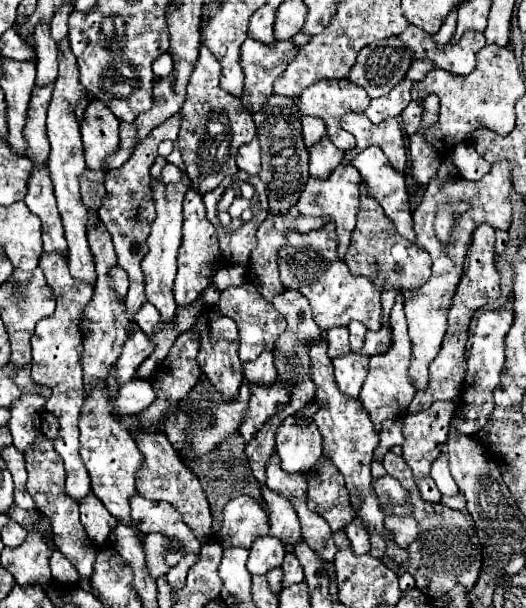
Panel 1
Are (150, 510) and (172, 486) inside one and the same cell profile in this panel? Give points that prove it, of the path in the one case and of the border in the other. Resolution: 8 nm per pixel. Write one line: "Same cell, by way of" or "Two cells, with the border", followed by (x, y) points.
Two cells, with the border (139, 494), (142, 497), (146, 497), (146, 499), (162, 500), (171, 503), (172, 507), (179, 514), (182, 514), (182, 519), (194, 532), (198, 540)

